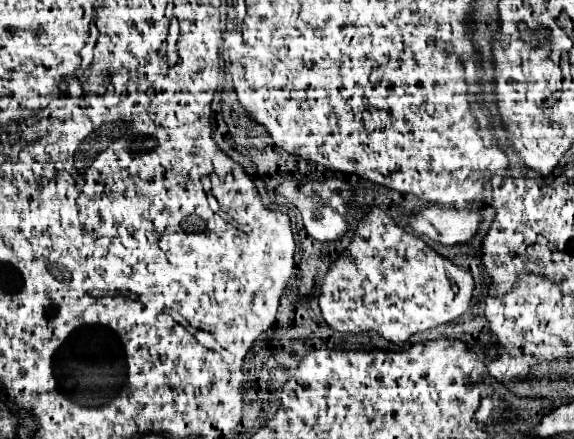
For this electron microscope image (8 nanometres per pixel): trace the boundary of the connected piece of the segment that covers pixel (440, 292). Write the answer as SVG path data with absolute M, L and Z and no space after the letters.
M372 208L366 214L366 218L354 226L354 240L350 242L350 248L342 254L340 260L336 260L336 264L326 274L320 294L320 308L324 320L334 330L340 332L378 330L386 340L400 346L416 332L446 324L462 316L468 310L472 290L474 282L470 272L454 266L448 258L434 252L418 236L404 232L384 210Z

